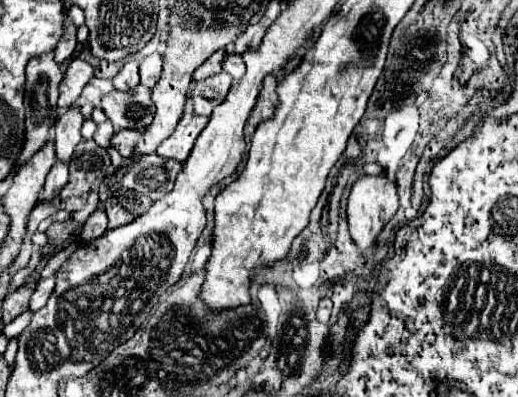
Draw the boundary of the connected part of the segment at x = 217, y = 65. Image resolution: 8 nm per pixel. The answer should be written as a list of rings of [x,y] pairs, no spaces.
[[[223,49],[223,51],[215,51],[197,71],[195,71],[195,75],[193,75],[193,83],[197,83],[197,81],[201,81],[201,79],[205,79],[205,77],[211,77],[211,75],[215,75],[215,73],[221,73],[223,71],[223,67],[221,67],[221,63],[223,63],[223,59],[225,59],[225,55],[229,53],[229,49]]]

